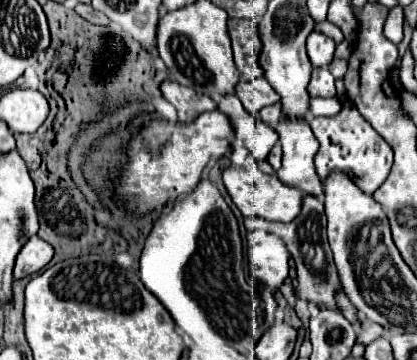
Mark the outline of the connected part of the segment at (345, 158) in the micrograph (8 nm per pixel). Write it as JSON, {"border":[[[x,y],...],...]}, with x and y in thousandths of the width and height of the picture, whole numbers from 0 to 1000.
{"border":[[[827,278],[823,306],[799,328],[751,328],[741,339],[755,383],[765,389],[770,411],[760,422],[760,478],[770,500],[779,500],[779,483],[799,467],[818,467],[823,478],[837,478],[842,500],[871,528],[894,539],[933,489],[938,456],[942,456],[942,417],[938,406],[890,356],[890,344],[856,311],[837,278]]]}

